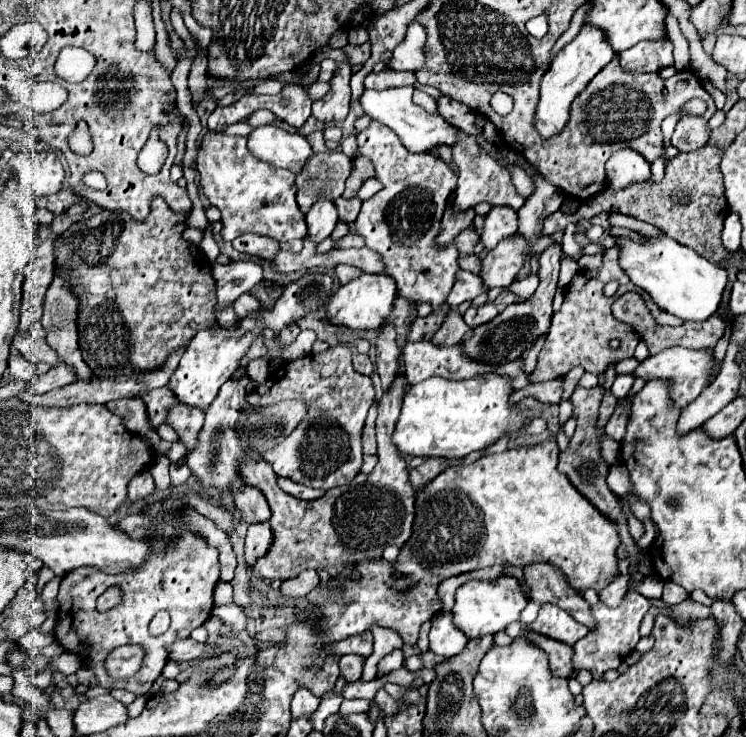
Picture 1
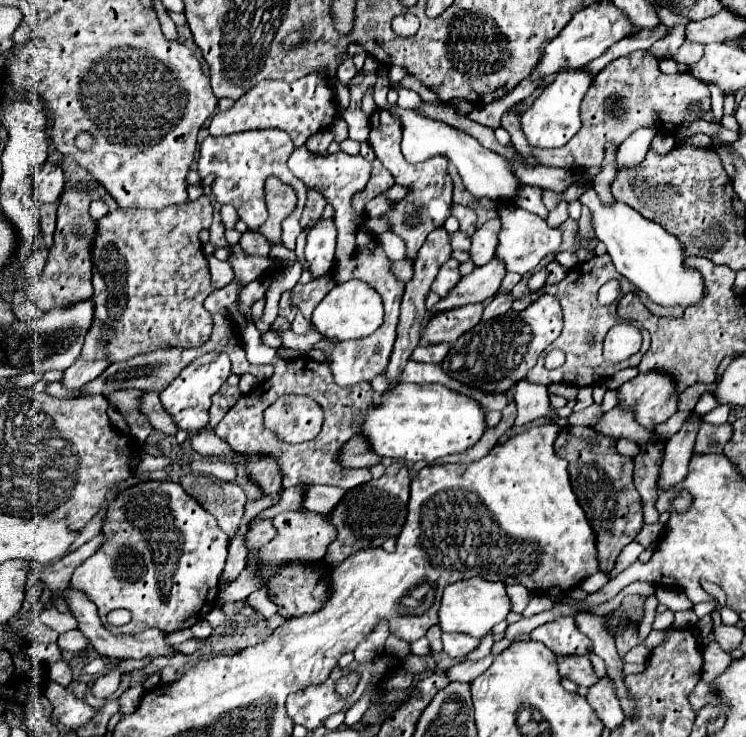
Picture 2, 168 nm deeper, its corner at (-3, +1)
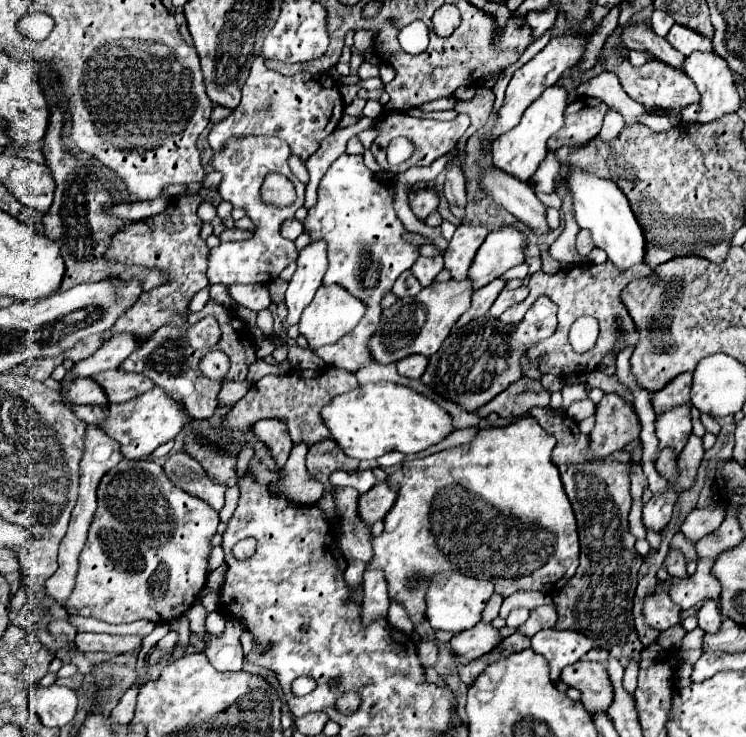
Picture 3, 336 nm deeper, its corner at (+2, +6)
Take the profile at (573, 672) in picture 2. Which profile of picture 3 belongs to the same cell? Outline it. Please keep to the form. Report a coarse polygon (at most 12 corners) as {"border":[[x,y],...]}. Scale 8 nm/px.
{"border":[[576,661],[560,679],[592,715],[612,703],[604,663]]}

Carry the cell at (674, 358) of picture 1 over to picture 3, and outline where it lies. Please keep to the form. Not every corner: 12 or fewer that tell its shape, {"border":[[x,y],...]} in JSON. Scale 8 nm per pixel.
{"border":[[606,393],[596,405],[588,459],[638,439],[642,423],[630,401]]}

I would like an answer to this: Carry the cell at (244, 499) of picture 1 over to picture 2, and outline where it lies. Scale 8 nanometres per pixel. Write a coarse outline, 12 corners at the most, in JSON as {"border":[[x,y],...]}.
{"border":[[249,456],[247,472],[275,496],[281,470],[273,456]]}

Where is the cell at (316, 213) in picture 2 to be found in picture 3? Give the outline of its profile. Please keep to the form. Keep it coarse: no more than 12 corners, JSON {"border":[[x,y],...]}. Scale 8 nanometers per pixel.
{"border":[[298,219],[284,222],[280,233],[294,241],[304,225]]}

